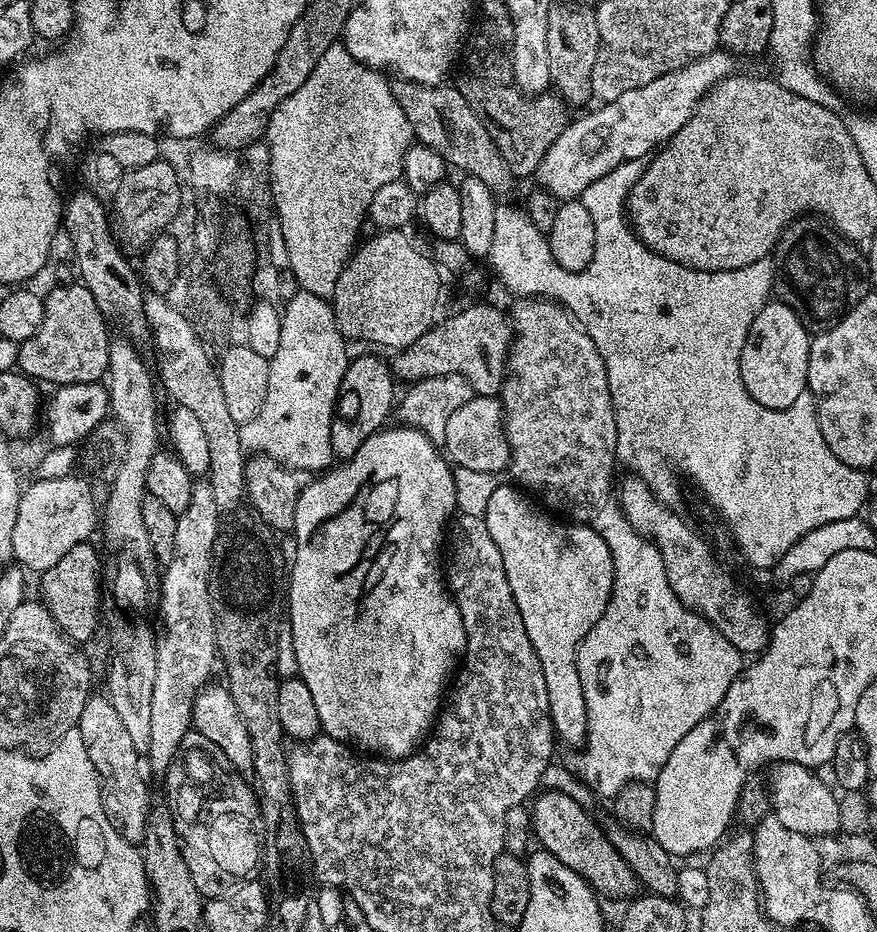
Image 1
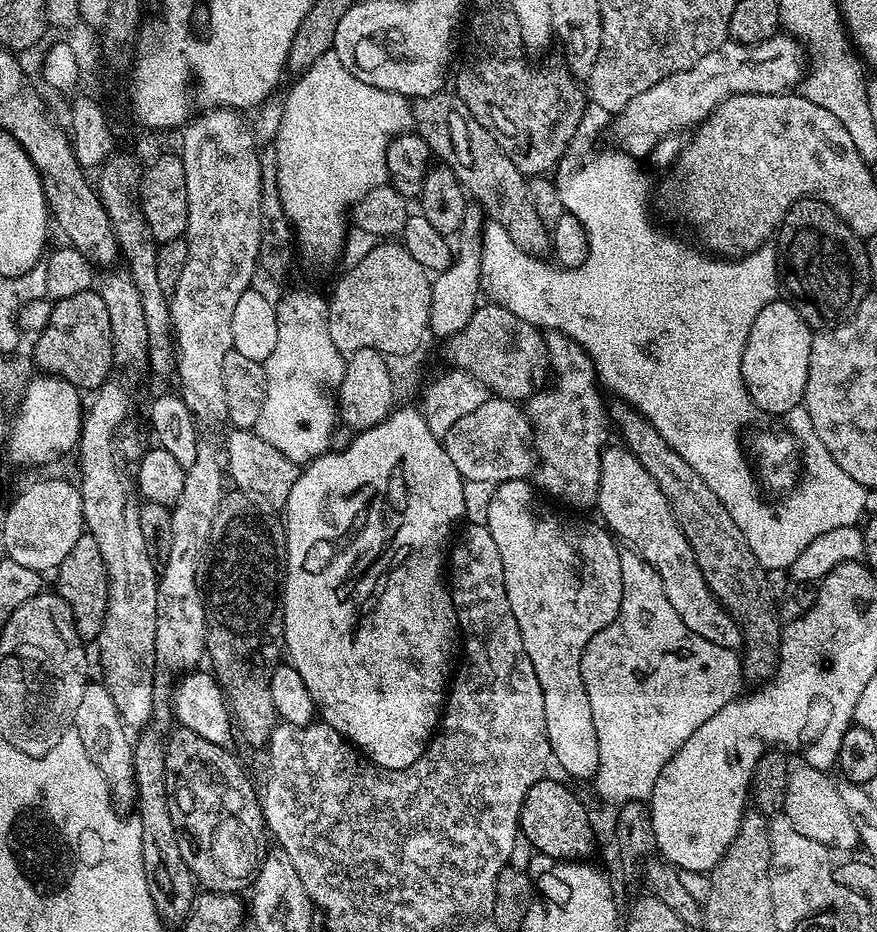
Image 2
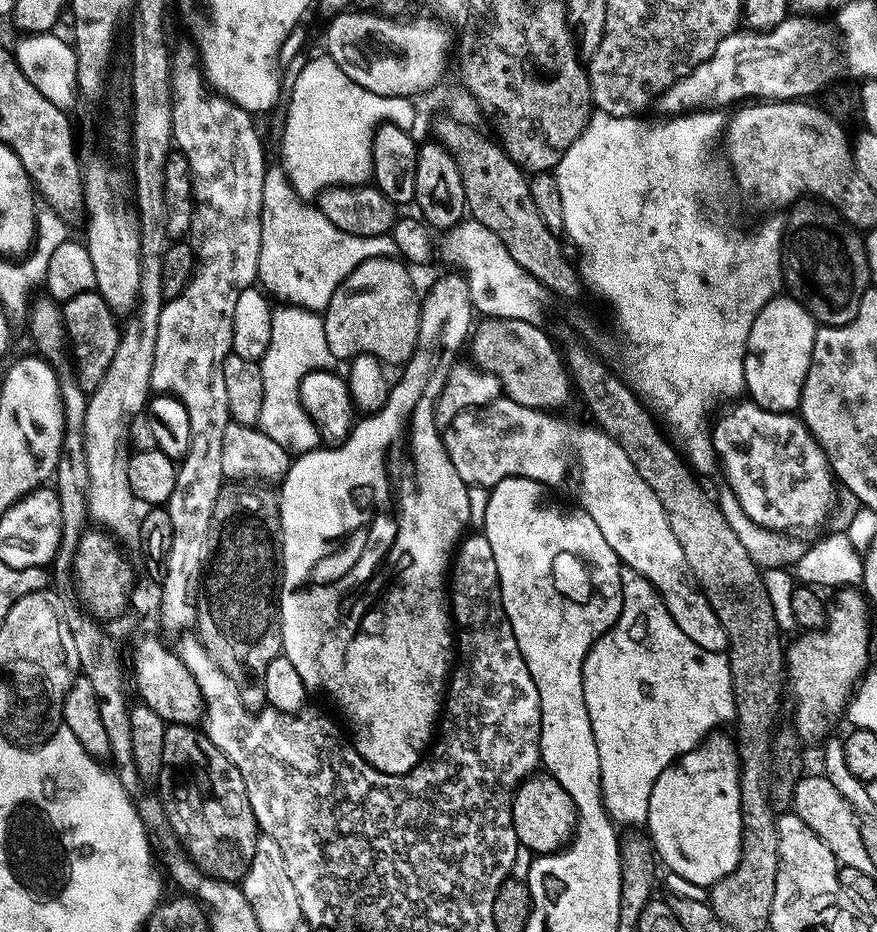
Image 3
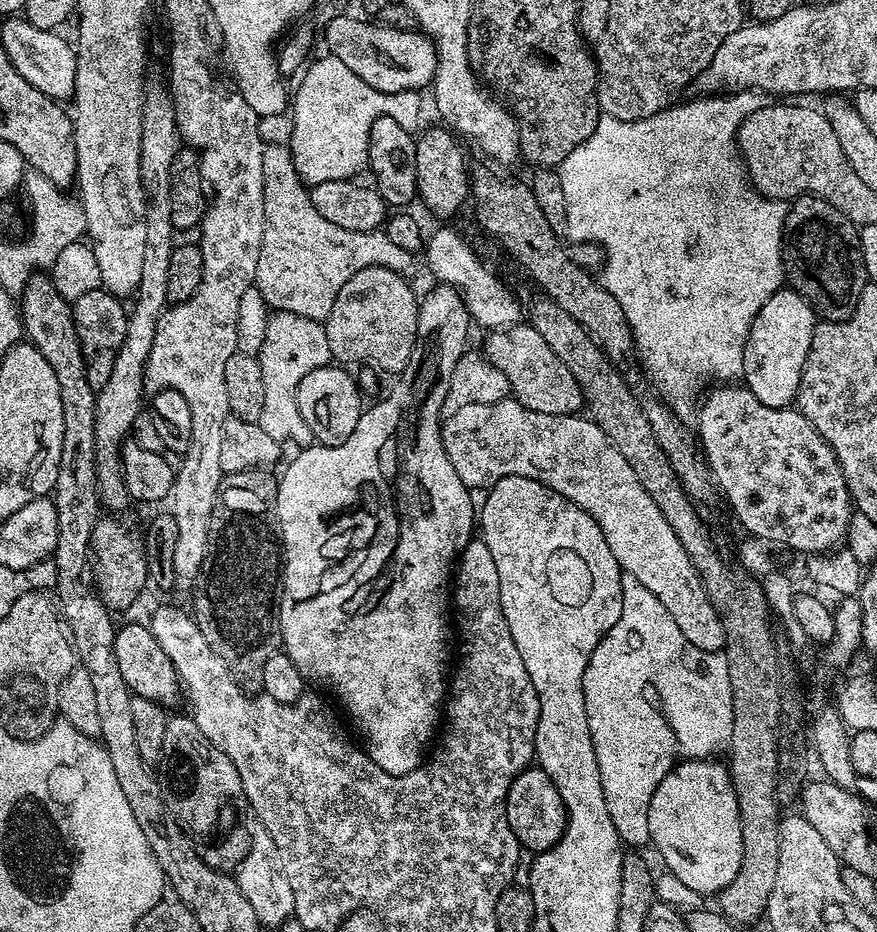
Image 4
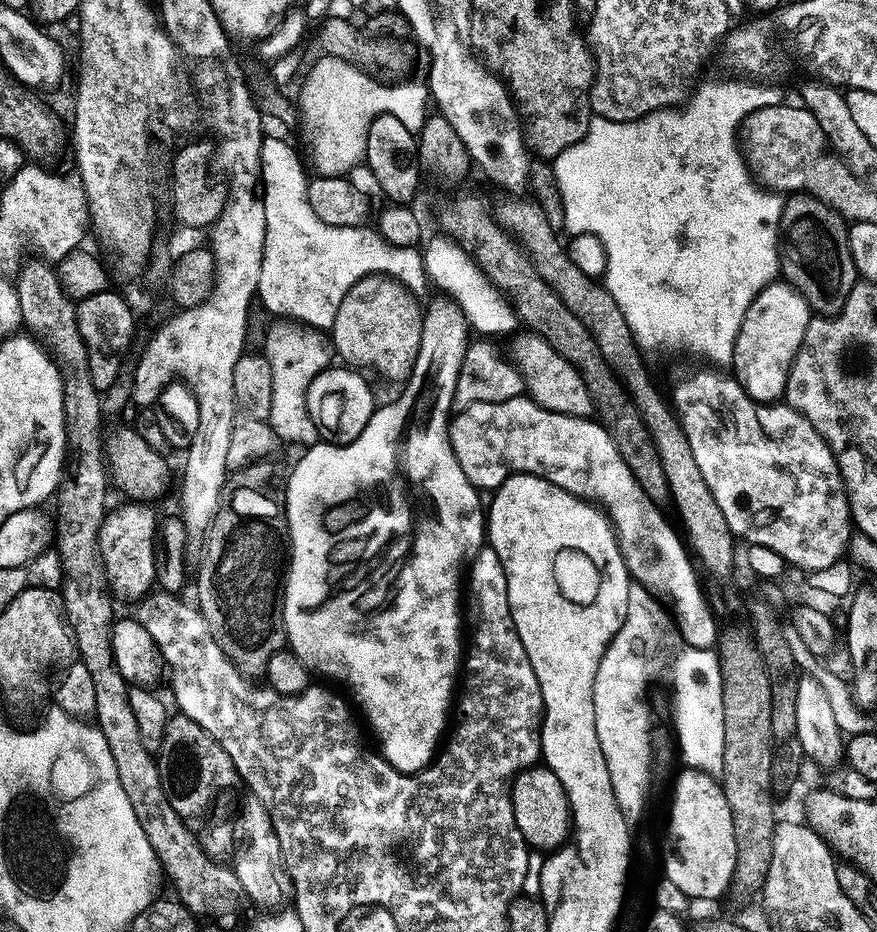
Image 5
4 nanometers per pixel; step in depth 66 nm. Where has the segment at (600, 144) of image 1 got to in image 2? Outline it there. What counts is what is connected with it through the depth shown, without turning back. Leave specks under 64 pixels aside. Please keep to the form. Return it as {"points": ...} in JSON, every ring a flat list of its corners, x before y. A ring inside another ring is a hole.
{"points":[[779,32,766,42,756,44,742,44,727,40,715,47,705,58,699,59,690,70,670,74,657,85,650,86,645,93,638,94,621,112,615,113,610,124,610,132,616,135,616,140,620,143,617,145,623,151,629,156,642,160,645,159,646,154,651,155,665,137,678,134,684,128,691,129,705,120,726,98,739,93,788,92,802,80,805,70,806,56,803,45,787,33]]}

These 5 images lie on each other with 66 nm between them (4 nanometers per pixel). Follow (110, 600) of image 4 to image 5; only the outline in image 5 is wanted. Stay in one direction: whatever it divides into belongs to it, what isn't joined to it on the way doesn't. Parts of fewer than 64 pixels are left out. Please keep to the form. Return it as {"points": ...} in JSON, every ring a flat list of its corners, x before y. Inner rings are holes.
{"points":[[124,502,121,508,113,507,105,515,100,527,100,553,108,572,111,591,131,602,147,596,156,584,158,515,152,506,148,502]]}

